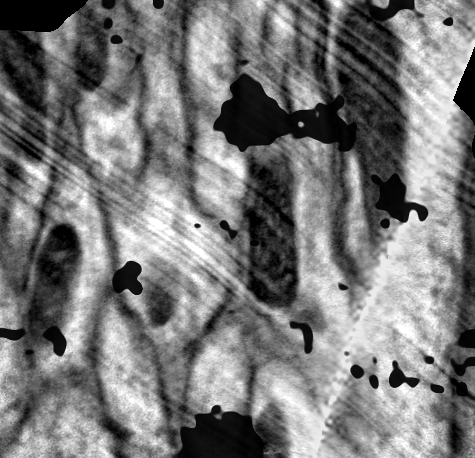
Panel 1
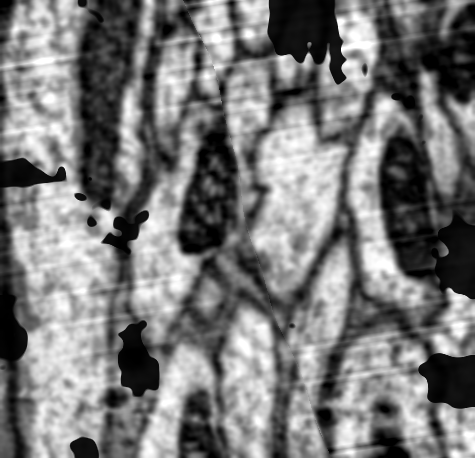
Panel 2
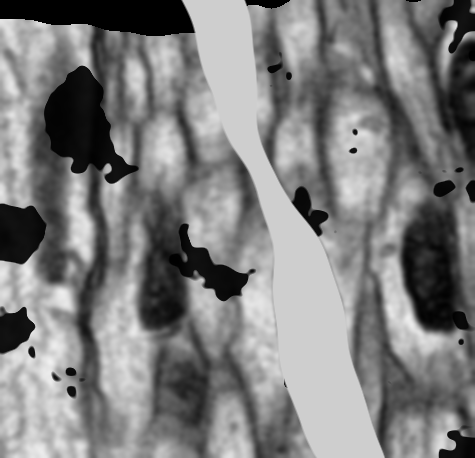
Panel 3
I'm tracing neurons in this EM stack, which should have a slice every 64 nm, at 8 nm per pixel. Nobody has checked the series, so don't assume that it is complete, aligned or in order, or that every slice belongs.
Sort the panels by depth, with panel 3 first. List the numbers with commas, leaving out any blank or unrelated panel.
3, 2, 1

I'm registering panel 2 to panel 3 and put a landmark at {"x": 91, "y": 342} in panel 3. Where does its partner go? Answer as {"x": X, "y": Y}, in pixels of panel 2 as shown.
{"x": 129, "y": 263}

